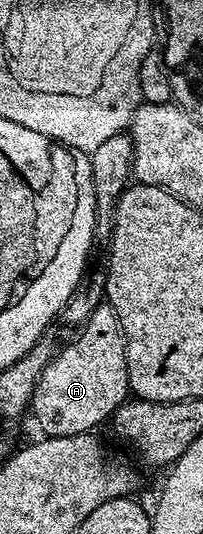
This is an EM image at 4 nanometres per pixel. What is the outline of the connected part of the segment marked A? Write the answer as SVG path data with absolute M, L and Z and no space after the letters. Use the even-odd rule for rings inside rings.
M109 303L96 306L92 315L76 336L65 342L57 355L44 367L40 379L36 383L32 414L38 420L41 431L47 437L63 437L64 435L80 435L97 430L101 421L109 422L114 412L128 400L130 380L126 366L126 341L122 337L122 328L118 322L116 311Z

